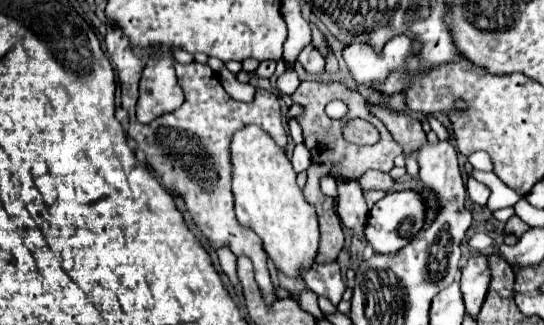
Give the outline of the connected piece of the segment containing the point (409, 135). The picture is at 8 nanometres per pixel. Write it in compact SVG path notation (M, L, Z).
M368 103L372 115L376 115L392 133L392 137L404 147L406 153L416 153L426 143L426 133L422 131L422 123L410 113L396 113L382 105Z

